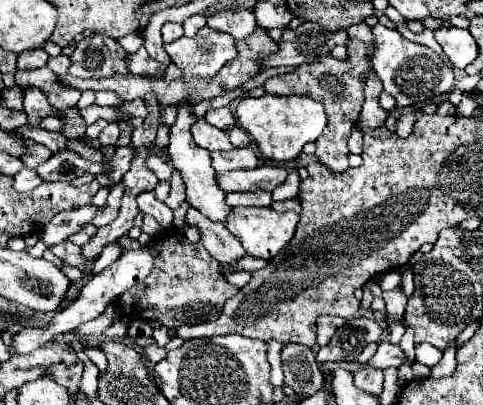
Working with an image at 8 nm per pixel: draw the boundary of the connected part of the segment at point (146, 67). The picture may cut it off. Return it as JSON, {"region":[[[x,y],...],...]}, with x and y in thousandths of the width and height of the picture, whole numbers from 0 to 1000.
{"region":[[[292,116],[284,131],[267,136],[267,175],[275,185],[300,185],[300,190],[337,190],[342,180],[333,175],[333,156],[325,156],[317,141],[308,141],[304,121]]]}

